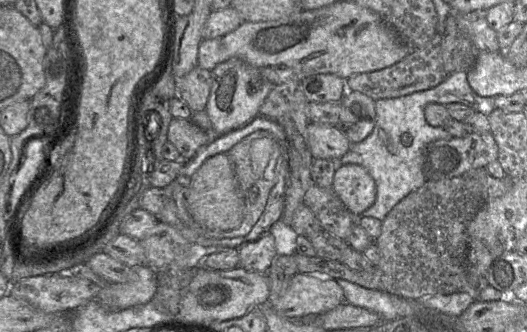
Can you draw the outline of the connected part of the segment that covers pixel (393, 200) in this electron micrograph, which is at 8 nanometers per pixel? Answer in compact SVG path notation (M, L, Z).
M459 71L448 74L446 79L439 85L415 92L398 98L385 98L377 100L376 123L373 131L360 143L352 143L348 152L336 164L336 169L341 164L358 164L364 167L376 182L377 196L374 204L359 216L373 217L383 221L391 209L411 192L420 188L426 181L422 169L422 152L430 142L450 139L452 136L442 127L429 125L424 116L424 108L429 103L447 105L449 103L462 103L470 106L475 112L486 116L496 109L494 97L482 97L474 92L467 80L467 71Z

